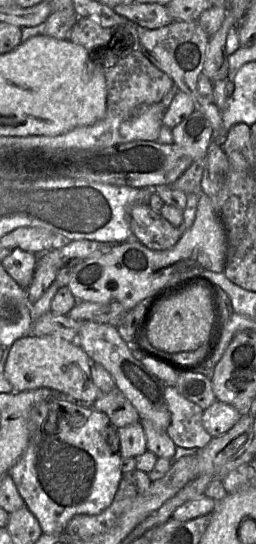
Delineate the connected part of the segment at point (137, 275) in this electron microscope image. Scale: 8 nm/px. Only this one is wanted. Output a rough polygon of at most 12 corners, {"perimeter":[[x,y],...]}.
{"perimeter":[[210,198],[175,246],[137,240],[80,262],[78,301],[130,311],[164,285],[224,272],[227,238]]}

